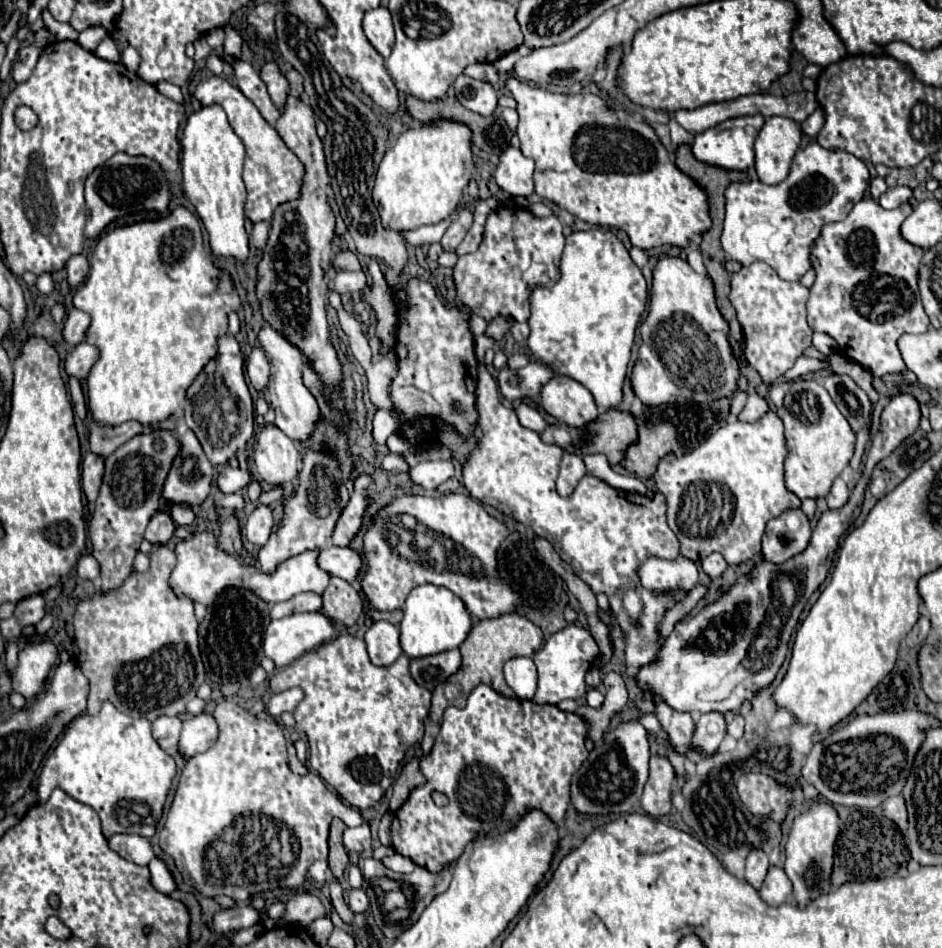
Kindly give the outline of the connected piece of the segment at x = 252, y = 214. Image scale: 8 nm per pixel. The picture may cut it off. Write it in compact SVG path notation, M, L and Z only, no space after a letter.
M212 76L196 86L194 96L196 96L196 100L200 100L200 104L216 102L224 108L232 130L240 136L240 140L244 142L244 148L246 148L246 158L244 158L244 184L246 184L246 192L248 192L248 200L246 200L246 208L244 208L246 218L252 224L264 222L264 220L270 222L272 214L276 212L276 208L282 202L300 198L302 184L304 184L304 164L284 144L284 140L276 132L276 128L272 128L260 116L258 108L254 108L254 104L250 100L246 100L246 96L236 86L232 86L228 80L220 78L220 76Z

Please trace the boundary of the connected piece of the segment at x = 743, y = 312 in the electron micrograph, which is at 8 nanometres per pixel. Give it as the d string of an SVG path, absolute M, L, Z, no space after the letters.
M766 262L742 266L732 274L730 302L738 312L744 330L744 356L752 368L762 374L764 382L772 382L794 366L794 360L812 344L812 330L806 322L808 288L800 282L786 282Z

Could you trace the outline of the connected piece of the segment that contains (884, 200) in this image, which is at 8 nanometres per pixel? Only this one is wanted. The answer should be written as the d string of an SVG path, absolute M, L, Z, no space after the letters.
M896 186L896 188L888 190L886 194L882 194L878 198L878 202L880 202L882 208L892 210L892 208L898 208L900 204L908 202L910 198L912 198L912 188L908 188L908 186Z

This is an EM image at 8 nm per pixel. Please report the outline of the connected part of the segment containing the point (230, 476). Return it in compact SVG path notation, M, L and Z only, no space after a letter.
M224 466L224 470L218 476L218 488L228 494L228 492L240 492L242 488L248 486L250 482L250 474L242 468L232 468L232 466Z

